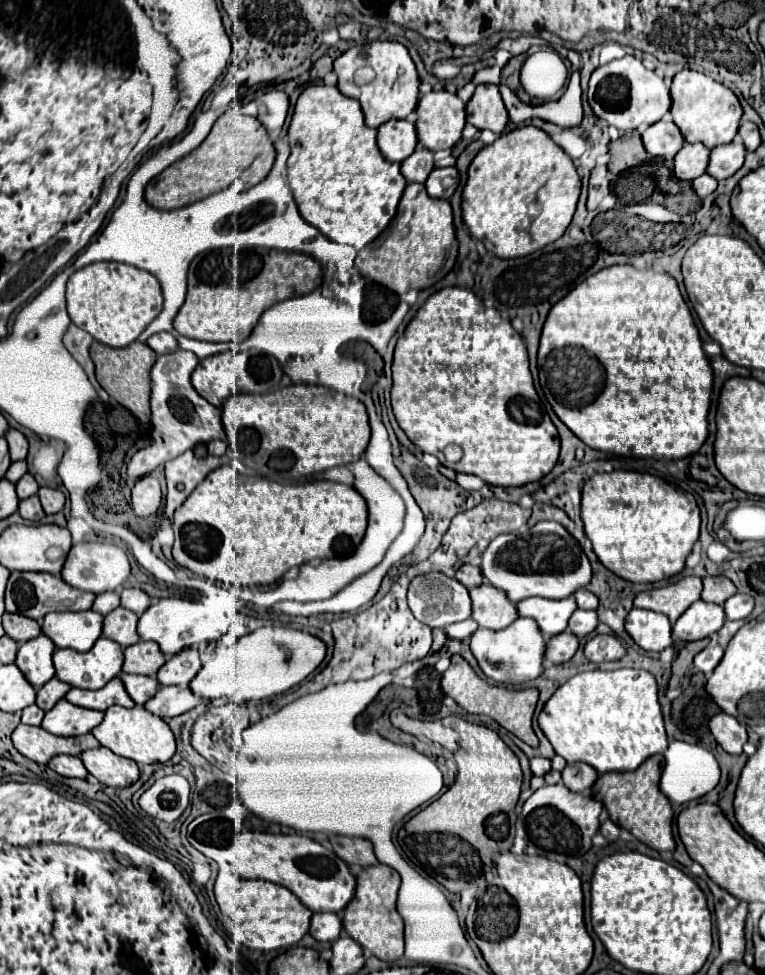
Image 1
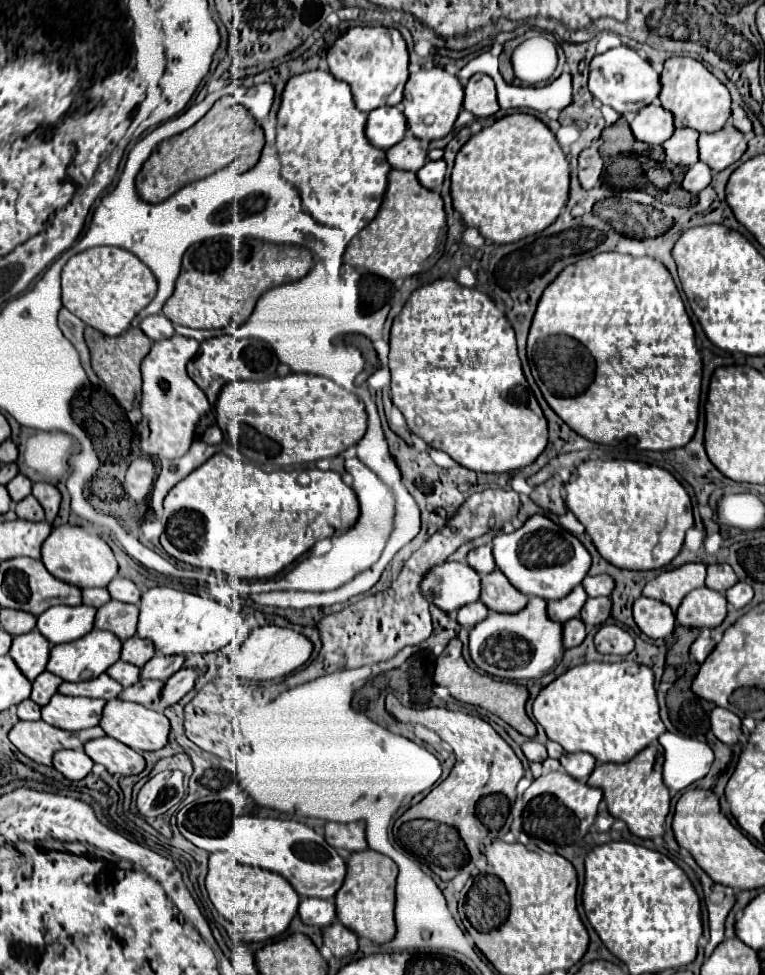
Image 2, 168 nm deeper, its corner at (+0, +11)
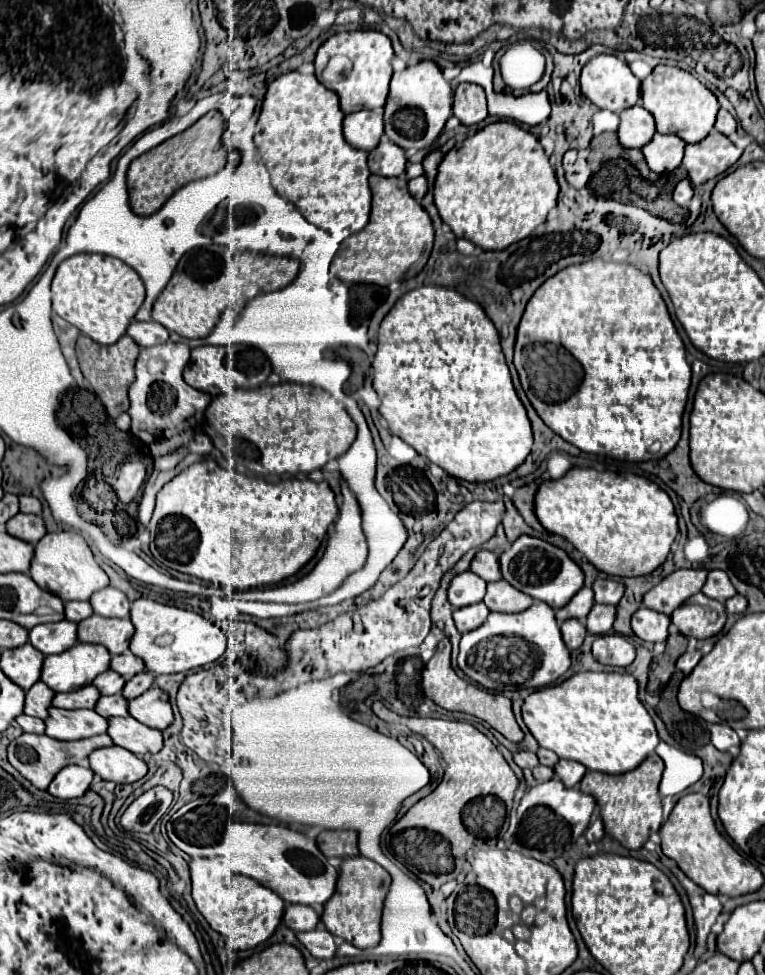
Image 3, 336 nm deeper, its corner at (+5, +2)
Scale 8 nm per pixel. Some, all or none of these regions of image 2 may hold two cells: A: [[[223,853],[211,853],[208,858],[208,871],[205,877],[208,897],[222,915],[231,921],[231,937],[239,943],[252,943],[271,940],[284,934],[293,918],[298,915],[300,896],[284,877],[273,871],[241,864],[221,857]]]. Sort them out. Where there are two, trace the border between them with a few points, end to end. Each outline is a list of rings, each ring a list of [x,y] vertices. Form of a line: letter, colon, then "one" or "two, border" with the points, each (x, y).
A: one

